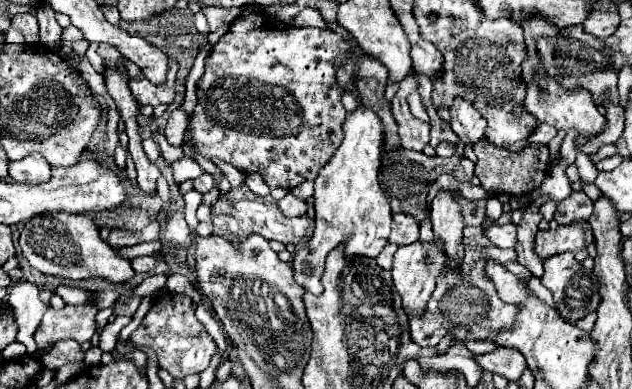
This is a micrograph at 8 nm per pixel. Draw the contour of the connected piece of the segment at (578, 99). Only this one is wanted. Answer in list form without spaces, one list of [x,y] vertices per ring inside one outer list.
[[[530,18],[526,22],[520,22],[520,26],[524,28],[524,36],[526,36],[526,50],[528,50],[528,58],[526,62],[522,64],[522,70],[524,70],[524,78],[526,78],[526,100],[524,100],[524,108],[536,116],[538,122],[546,122],[550,126],[554,126],[556,130],[576,130],[576,138],[574,138],[574,144],[580,142],[580,138],[594,138],[598,136],[602,130],[604,130],[604,124],[606,124],[606,118],[598,112],[598,108],[594,106],[592,102],[592,96],[586,94],[586,90],[574,90],[574,92],[566,92],[562,90],[552,78],[548,78],[546,70],[536,70],[538,64],[540,64],[540,58],[538,58],[538,52],[536,52],[536,46],[534,42],[542,36],[556,36],[558,34],[558,28],[552,26],[550,22],[542,22],[540,18]]]

